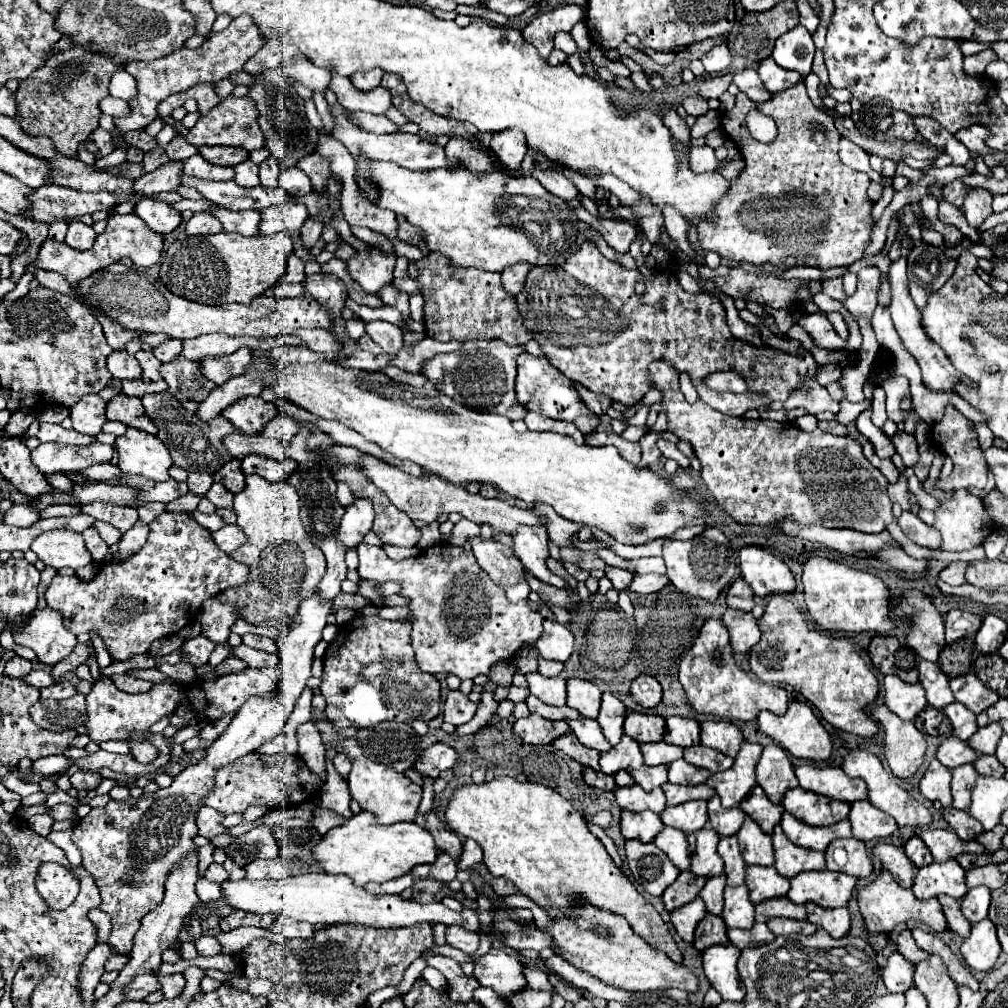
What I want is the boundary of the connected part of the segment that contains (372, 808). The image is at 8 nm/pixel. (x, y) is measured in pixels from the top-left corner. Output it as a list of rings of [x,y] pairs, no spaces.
[[[327,719],[315,721],[315,725],[317,725],[317,729],[321,731],[321,737],[323,737],[325,745],[333,745],[337,751],[343,751],[343,753],[351,759],[353,769],[351,769],[351,773],[349,773],[349,777],[347,777],[347,781],[349,781],[349,793],[351,793],[351,797],[359,803],[359,807],[361,807],[363,811],[369,811],[369,813],[375,815],[375,823],[377,823],[377,825],[391,825],[391,823],[413,821],[413,819],[415,819],[417,807],[419,807],[419,803],[421,803],[421,787],[419,787],[419,785],[415,785],[415,783],[413,783],[409,777],[405,777],[403,773],[397,773],[397,771],[393,771],[391,767],[385,767],[385,765],[381,765],[381,763],[373,763],[371,759],[367,759],[367,757],[361,753],[361,749],[359,749],[359,745],[357,745],[355,737],[345,739],[345,737],[341,737],[341,735],[337,735],[335,729],[333,729],[333,723],[329,723]]]

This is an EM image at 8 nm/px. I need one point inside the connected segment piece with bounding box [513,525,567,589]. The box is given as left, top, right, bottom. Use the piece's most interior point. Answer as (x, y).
(531, 544)

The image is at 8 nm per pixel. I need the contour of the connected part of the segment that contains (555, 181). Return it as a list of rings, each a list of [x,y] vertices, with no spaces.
[[[533,171],[533,177],[553,195],[557,195],[559,199],[571,201],[579,197],[579,189],[565,177],[565,175],[555,175],[553,171]]]

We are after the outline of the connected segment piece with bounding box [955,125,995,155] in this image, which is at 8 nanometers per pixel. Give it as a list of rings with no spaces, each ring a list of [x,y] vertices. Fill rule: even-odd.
[[[971,125],[967,129],[961,129],[955,133],[955,139],[961,141],[969,151],[979,151],[979,153],[995,153],[993,149],[989,149],[985,145],[985,137],[987,137],[987,127],[983,125]]]

